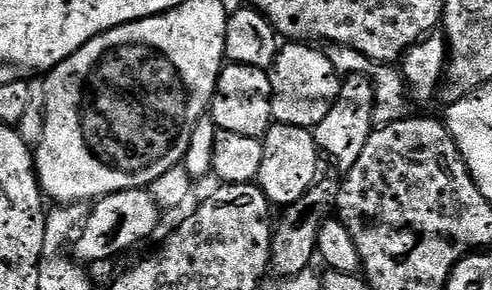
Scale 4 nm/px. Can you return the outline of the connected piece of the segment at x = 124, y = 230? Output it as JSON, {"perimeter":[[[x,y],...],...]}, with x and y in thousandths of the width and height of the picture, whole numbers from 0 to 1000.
{"perimeter":[[[291,648],[242,655],[224,676],[209,676],[183,717],[189,721],[177,731],[144,841],[150,869],[146,879],[175,914],[197,910],[203,897],[222,897],[228,883],[238,883],[244,869],[291,838],[317,793],[319,769],[331,741],[309,659]]]}

